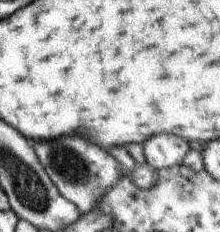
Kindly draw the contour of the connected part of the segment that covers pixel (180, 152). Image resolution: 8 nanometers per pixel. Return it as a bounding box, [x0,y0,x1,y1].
[142,134,188,170]

